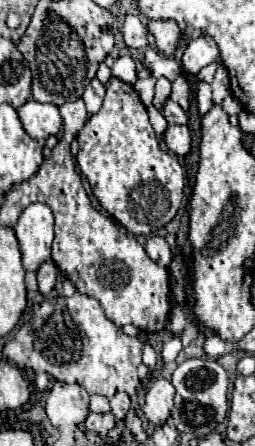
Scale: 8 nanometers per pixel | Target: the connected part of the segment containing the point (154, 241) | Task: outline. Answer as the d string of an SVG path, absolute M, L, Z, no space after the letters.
M161 236L149 238L147 244L145 244L145 252L147 252L147 256L149 256L153 262L157 262L157 264L163 266L163 268L169 268L171 260L173 260L171 248L169 248L169 244L165 242L165 238L161 238Z

